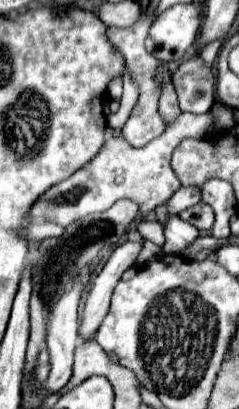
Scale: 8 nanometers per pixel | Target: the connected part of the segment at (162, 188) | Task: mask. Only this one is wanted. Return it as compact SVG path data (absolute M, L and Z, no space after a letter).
M182 113L174 125L170 125L160 137L156 137L146 147L134 149L130 147L122 137L114 135L108 137L102 151L86 163L82 169L78 169L72 177L64 179L62 183L54 185L52 191L46 191L42 199L34 205L34 211L30 213L32 219L50 219L60 225L70 225L86 215L102 213L112 207L118 199L132 199L139 206L137 220L142 220L158 205L165 203L181 186L181 183L171 167L171 158L178 143L186 137L204 139L212 133L212 115L194 115L194 113Z

